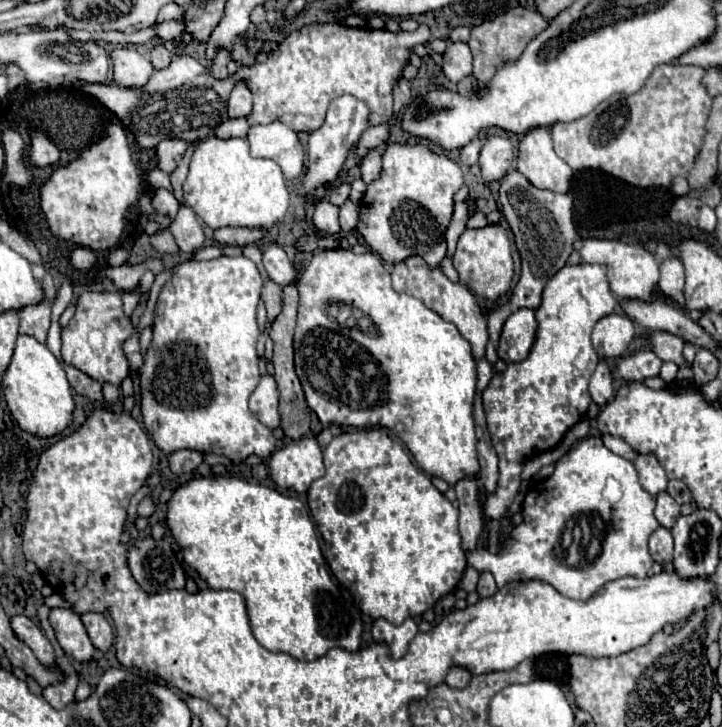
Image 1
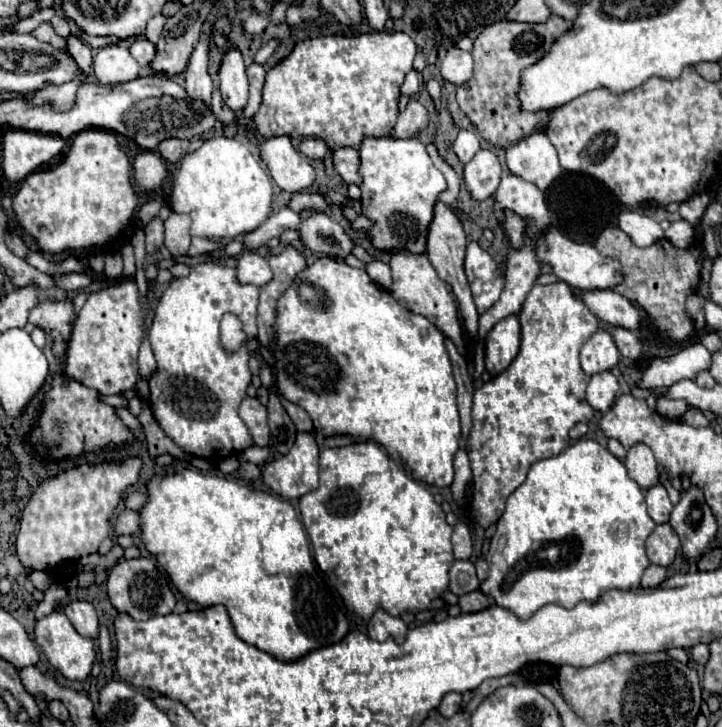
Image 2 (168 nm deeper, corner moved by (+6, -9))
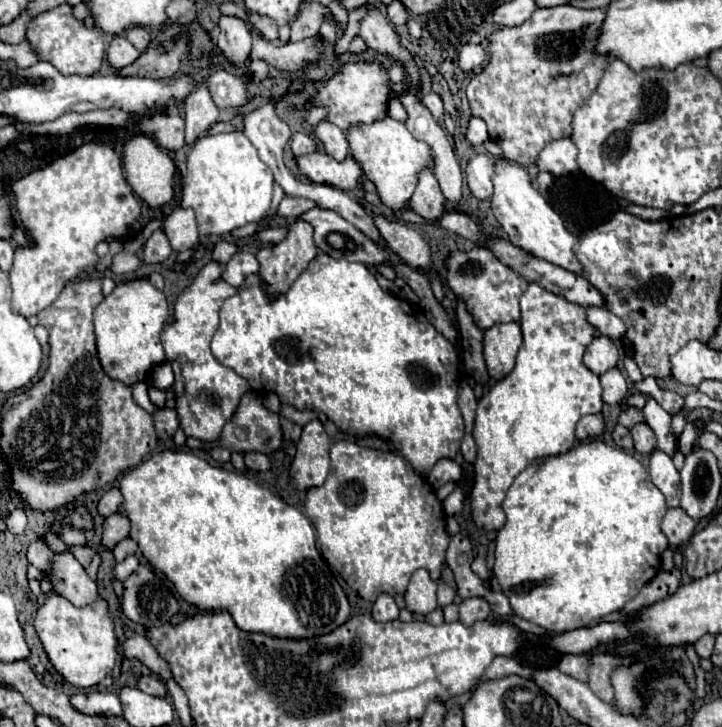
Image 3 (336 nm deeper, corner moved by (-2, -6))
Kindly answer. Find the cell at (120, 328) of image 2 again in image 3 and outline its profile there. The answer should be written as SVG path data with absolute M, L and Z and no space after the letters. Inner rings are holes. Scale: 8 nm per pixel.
M148 278L118 284L112 294L104 296L104 300L94 310L96 348L104 372L112 380L124 382L126 386L144 382L152 364L166 360L164 348L160 344L160 332L168 320L170 314L166 296Z

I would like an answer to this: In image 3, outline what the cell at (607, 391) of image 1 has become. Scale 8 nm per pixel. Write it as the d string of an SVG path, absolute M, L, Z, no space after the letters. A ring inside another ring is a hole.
M618 368L600 374L600 384L602 384L602 400L606 404L620 404L626 398L628 384Z

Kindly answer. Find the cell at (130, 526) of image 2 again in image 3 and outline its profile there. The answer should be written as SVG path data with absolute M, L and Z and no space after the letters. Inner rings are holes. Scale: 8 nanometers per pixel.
M116 512L104 520L102 526L102 544L106 548L114 548L122 538L130 536L130 518L122 512Z

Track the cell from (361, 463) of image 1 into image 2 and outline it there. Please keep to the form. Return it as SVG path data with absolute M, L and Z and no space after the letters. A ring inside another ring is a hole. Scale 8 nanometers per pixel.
M366 441L366 443L356 443L356 445L350 445L350 447L336 447L336 449L324 449L320 453L320 487L316 491L310 491L306 495L300 497L300 515L302 515L302 523L310 535L310 541L312 541L312 549L314 549L314 559L318 563L318 567L330 577L334 579L334 587L336 591L342 595L344 603L348 609L352 609L354 613L358 613L362 619L370 619L372 613L382 607L386 613L390 615L402 615L404 611L412 611L412 613L418 613L418 611L424 611L430 607L430 603L442 593L448 589L448 567L452 565L454 561L454 555L452 555L452 541L450 541L450 535L452 535L452 527L446 523L446 515L442 511L442 507L434 501L430 489L418 481L414 481L410 475L406 475L404 467L390 459L390 455L386 453L386 449L380 445L380 443L374 443L374 441Z

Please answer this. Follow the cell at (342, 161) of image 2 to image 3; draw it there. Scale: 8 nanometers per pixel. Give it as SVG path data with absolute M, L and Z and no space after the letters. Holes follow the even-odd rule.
M322 120L322 122L316 126L316 136L322 140L322 144L324 144L328 156L332 156L334 160L344 162L344 160L350 156L348 138L346 138L346 134L344 134L340 128L336 128L334 124Z

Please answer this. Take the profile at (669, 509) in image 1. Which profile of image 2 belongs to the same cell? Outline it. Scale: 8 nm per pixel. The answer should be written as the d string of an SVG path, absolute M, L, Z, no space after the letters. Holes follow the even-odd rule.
M656 483L646 491L646 505L648 505L648 515L656 521L656 523L666 523L670 519L670 511L672 511L672 503L668 499L666 489Z

